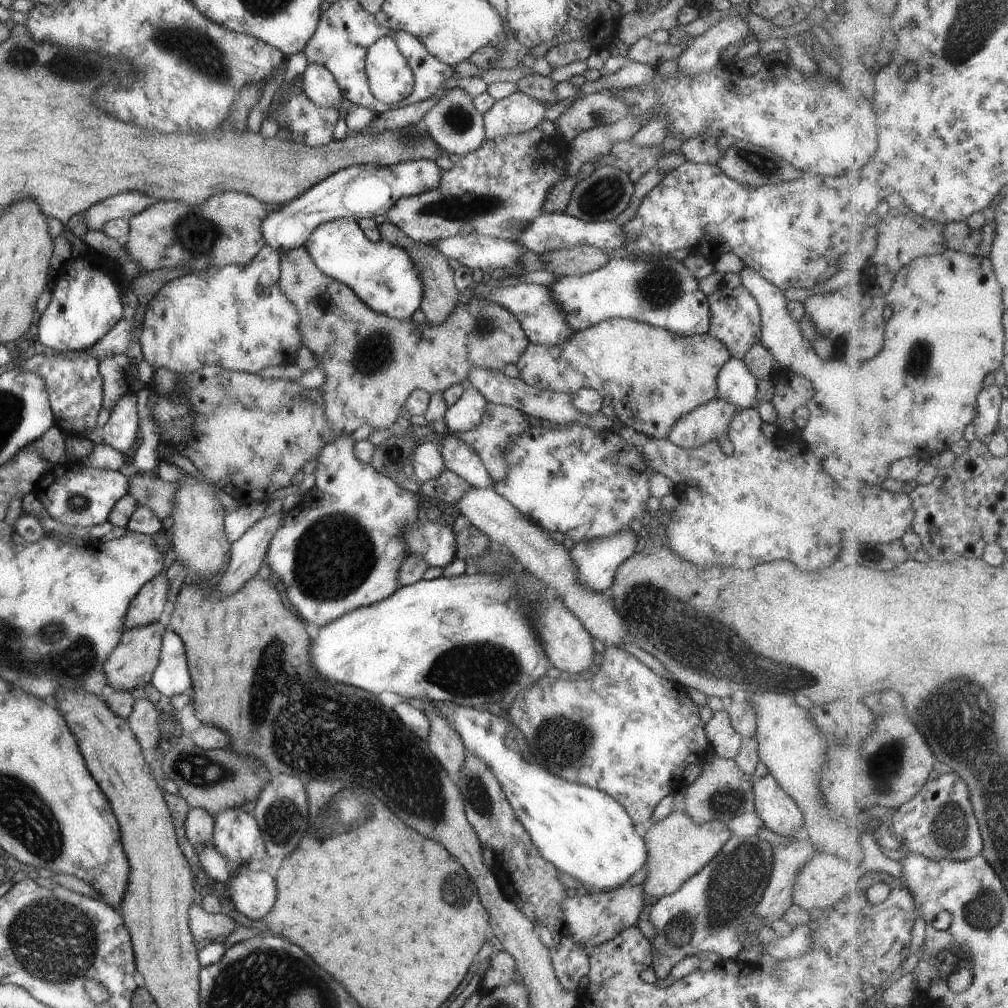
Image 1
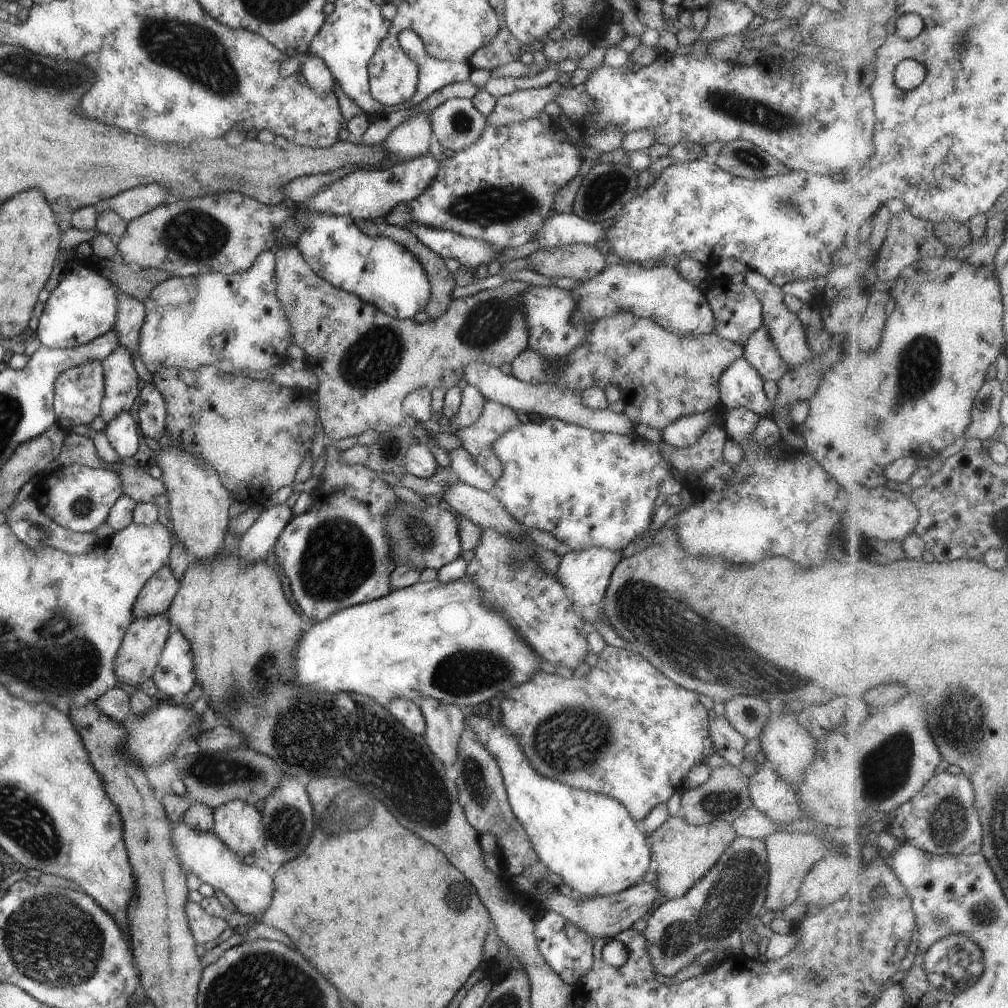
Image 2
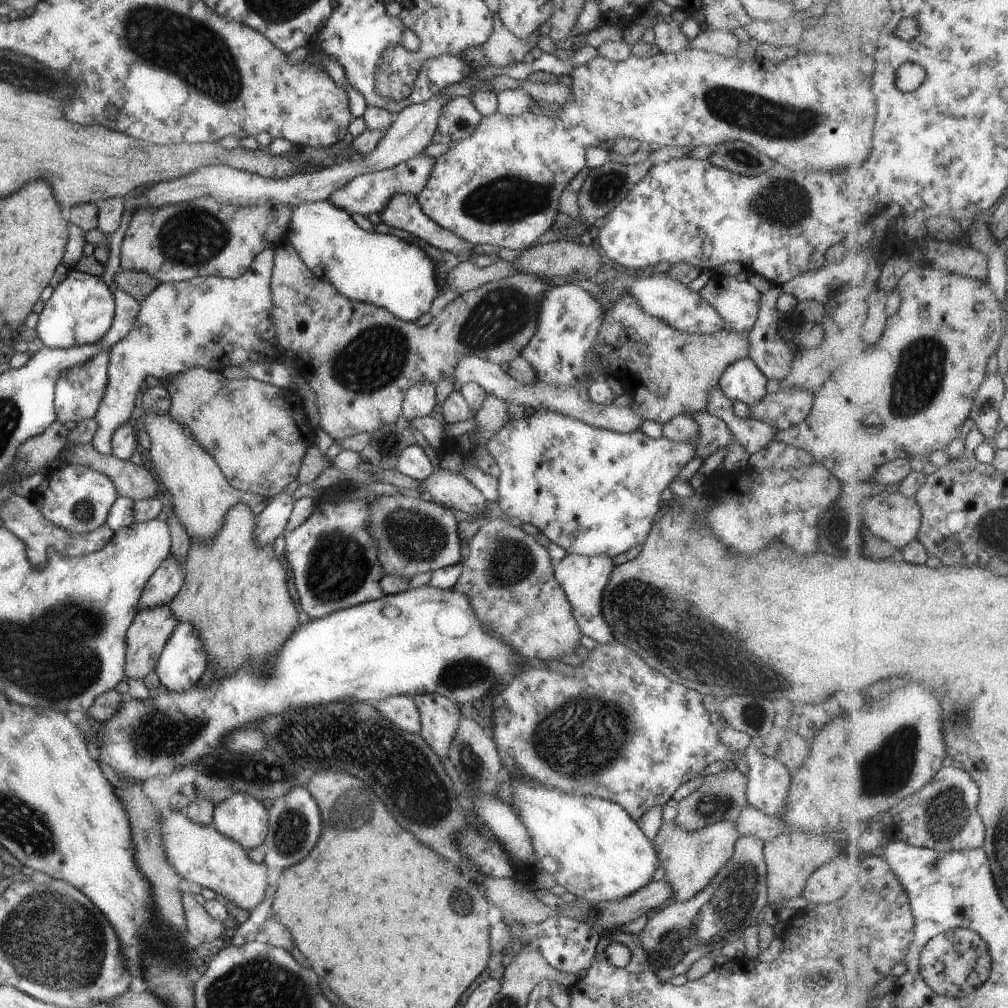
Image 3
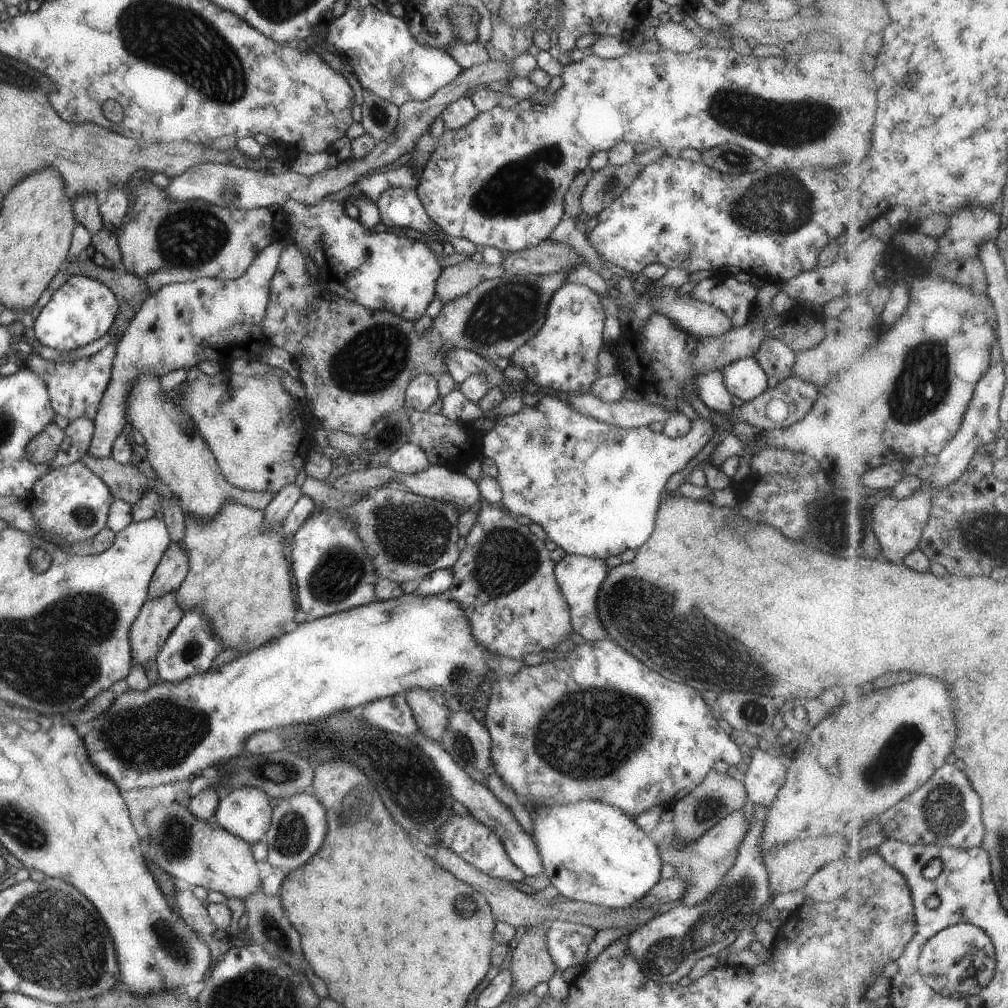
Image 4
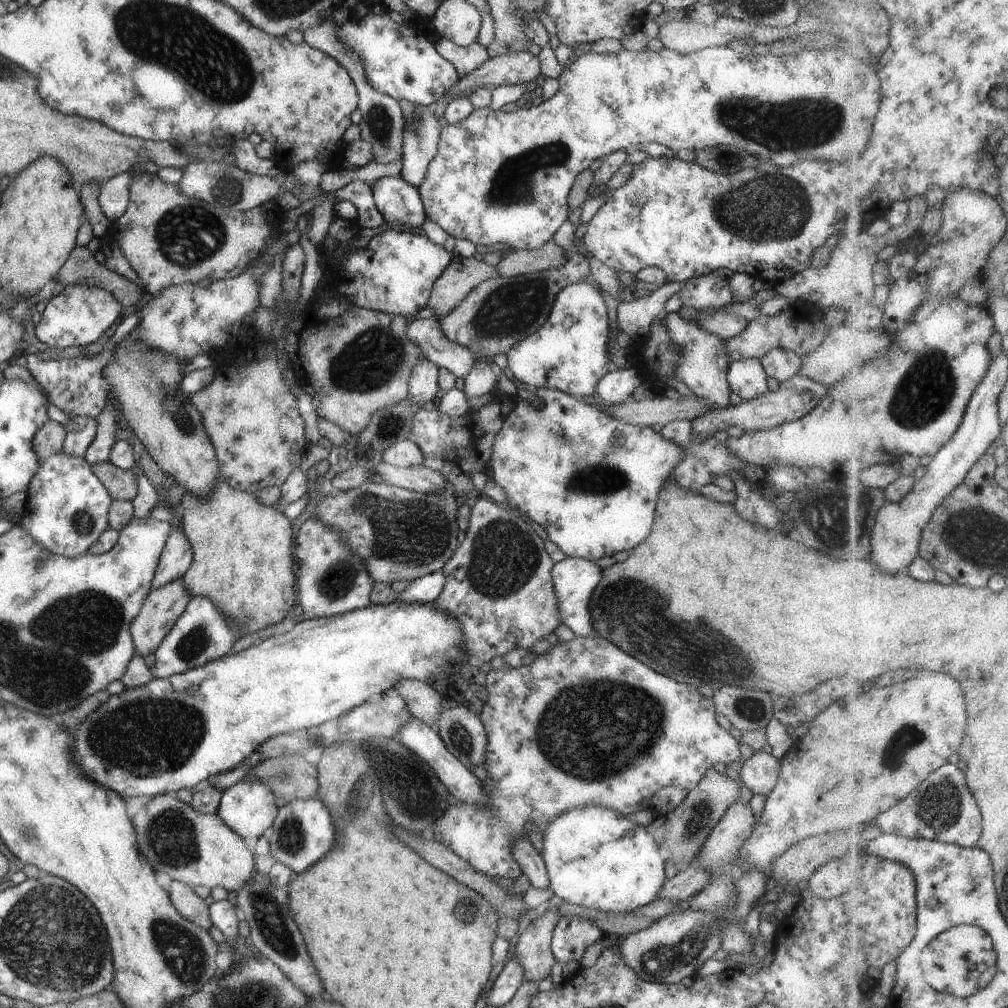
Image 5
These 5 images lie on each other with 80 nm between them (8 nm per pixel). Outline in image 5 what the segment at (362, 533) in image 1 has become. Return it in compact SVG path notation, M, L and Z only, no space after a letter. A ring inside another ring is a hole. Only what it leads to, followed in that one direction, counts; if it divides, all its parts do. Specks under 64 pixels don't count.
M315 516L305 519L297 530L297 536L295 536L297 546L293 550L293 555L297 558L295 601L299 603L301 612L307 614L309 619L341 615L369 605L369 594L374 582L367 574L367 570L363 568L361 560L343 544L343 540L339 540L339 536L341 534L337 530L323 526L323 522L319 522Z

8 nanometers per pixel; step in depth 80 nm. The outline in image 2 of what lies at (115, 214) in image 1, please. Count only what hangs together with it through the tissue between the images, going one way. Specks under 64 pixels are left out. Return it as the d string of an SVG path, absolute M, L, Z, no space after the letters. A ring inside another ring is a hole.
M150 184L117 193L105 202L105 211L112 211L125 222L159 205L170 204L174 198L162 186Z

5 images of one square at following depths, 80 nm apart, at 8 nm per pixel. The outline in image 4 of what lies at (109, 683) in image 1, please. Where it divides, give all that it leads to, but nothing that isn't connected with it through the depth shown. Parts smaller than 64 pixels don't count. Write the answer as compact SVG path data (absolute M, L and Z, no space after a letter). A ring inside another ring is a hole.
M175 590L143 602L128 631L132 666L145 667L145 663L155 661L159 648L182 614Z

